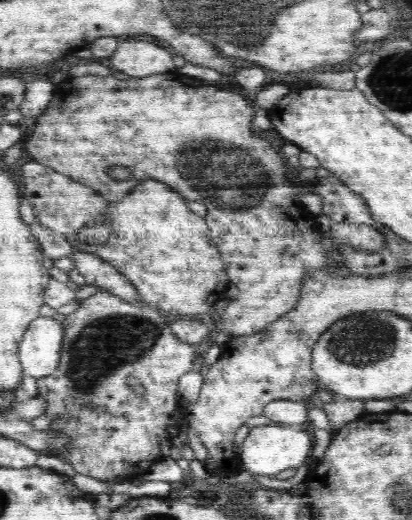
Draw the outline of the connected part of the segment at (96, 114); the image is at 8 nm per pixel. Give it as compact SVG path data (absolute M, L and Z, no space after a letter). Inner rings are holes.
M174 69L143 76L141 80L135 76L97 76L97 72L85 72L85 76L67 80L55 90L47 112L42 110L39 114L37 130L27 144L27 152L33 156L33 161L65 172L65 176L73 176L73 181L89 186L101 195L108 207L113 207L109 202L119 202L137 180L165 180L165 184L173 184L181 196L195 202L203 200L213 242L219 248L230 282L238 289L237 298L220 313L221 324L225 335L252 336L295 308L302 274L307 268L327 268L331 262L327 252L339 251L341 244L364 252L379 252L385 246L385 239L373 227L349 223L331 224L322 232L316 217L307 212L303 202L306 186L296 182L287 161L281 158L279 150L285 140L279 134L272 138L272 143L260 138L255 140L253 117L261 112L261 107L257 108L257 104L237 88L221 88L230 86L225 81L189 84L190 79L185 78ZM115 164L129 166L133 180L111 180L105 170Z

